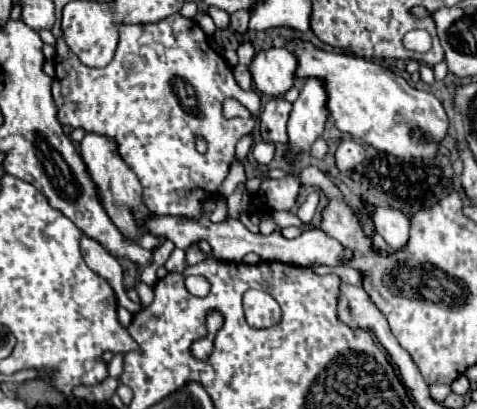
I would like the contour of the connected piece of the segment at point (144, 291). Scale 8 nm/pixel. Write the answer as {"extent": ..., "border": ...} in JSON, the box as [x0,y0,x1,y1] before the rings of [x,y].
{"extent":[136,282,154,308],"border":[[[138,282],[136,290],[138,290],[138,296],[140,296],[140,306],[142,306],[142,308],[146,308],[146,306],[152,302],[152,298],[154,298],[152,288],[150,288],[148,284],[144,284],[144,282]]]}

